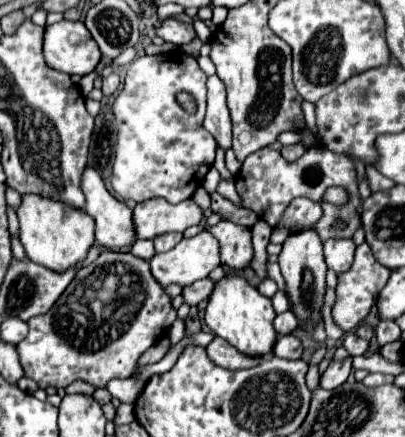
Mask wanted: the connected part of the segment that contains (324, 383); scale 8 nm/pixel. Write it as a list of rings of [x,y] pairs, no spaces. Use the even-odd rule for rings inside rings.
[[[352,356],[344,358],[344,360],[332,360],[330,366],[326,368],[326,372],[320,378],[320,386],[326,388],[326,390],[338,388],[340,384],[346,382],[350,370],[352,370]]]

